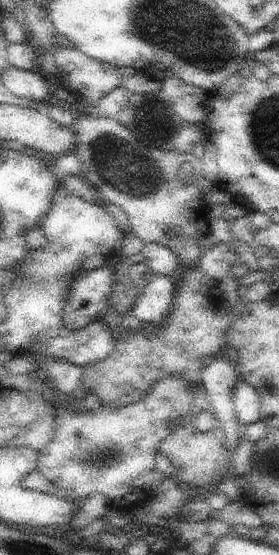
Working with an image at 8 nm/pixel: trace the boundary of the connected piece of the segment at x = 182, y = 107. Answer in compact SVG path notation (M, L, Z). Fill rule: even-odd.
M176 76L164 78L164 80L160 80L160 84L162 84L160 92L170 100L170 106L184 120L184 124L196 126L198 122L202 122L206 118L204 104L208 100L208 94L202 88L184 84Z

